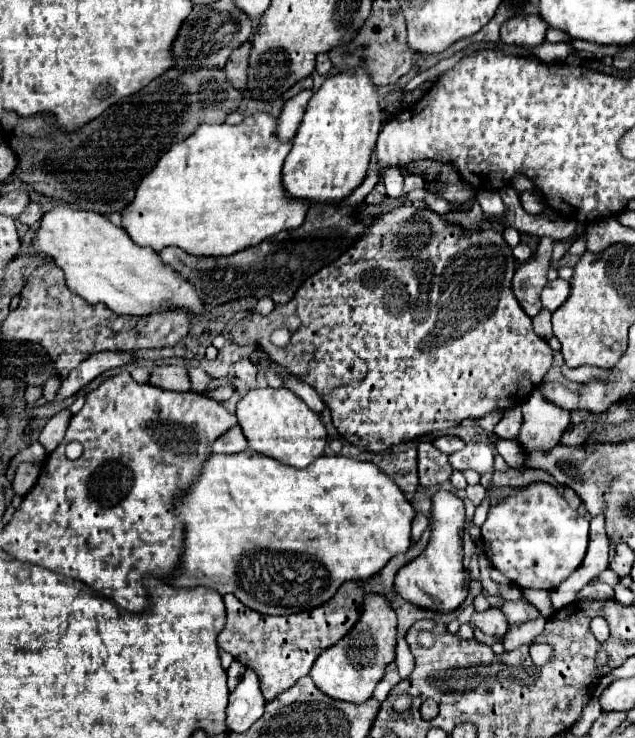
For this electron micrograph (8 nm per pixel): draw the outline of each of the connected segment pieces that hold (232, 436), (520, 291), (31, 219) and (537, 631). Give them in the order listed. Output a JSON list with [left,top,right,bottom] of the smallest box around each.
[[212,426,248,454],[512,238,552,318],[18,202,40,226],[502,616,546,650]]

